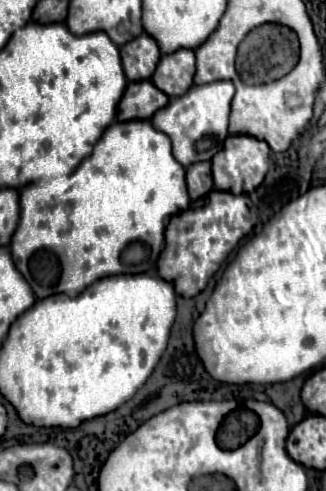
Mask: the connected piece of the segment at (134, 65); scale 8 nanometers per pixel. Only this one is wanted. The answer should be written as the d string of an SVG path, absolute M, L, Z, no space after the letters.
M140 34L136 40L120 46L120 56L128 80L148 80L160 60L160 50L152 36Z

